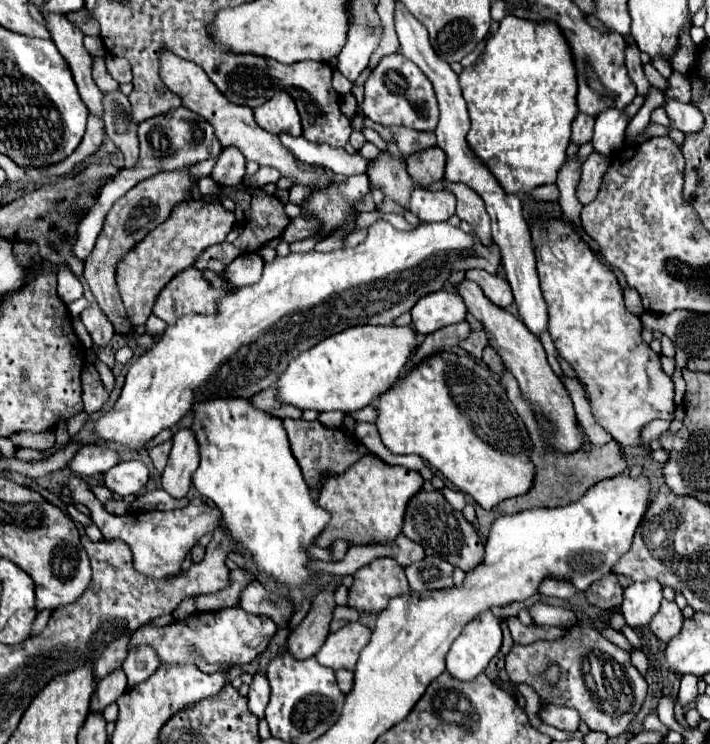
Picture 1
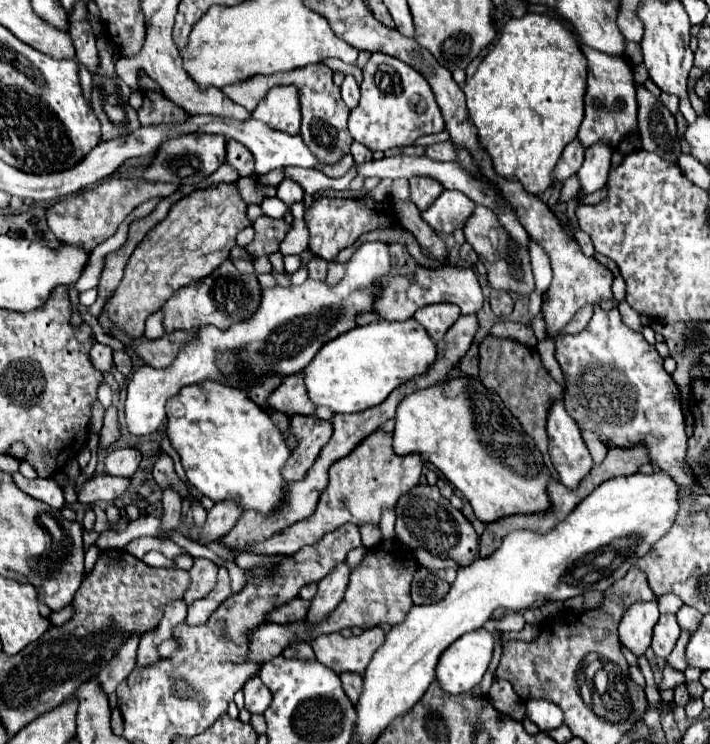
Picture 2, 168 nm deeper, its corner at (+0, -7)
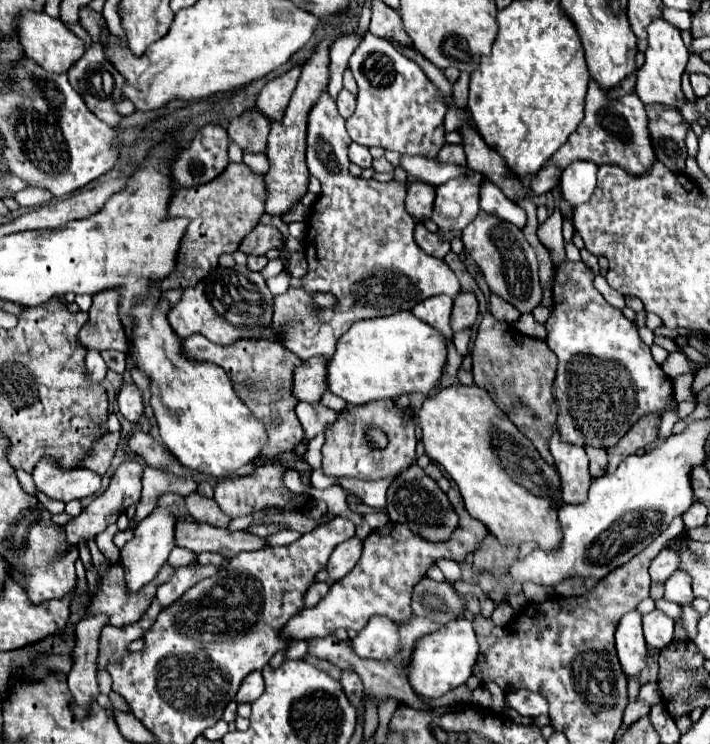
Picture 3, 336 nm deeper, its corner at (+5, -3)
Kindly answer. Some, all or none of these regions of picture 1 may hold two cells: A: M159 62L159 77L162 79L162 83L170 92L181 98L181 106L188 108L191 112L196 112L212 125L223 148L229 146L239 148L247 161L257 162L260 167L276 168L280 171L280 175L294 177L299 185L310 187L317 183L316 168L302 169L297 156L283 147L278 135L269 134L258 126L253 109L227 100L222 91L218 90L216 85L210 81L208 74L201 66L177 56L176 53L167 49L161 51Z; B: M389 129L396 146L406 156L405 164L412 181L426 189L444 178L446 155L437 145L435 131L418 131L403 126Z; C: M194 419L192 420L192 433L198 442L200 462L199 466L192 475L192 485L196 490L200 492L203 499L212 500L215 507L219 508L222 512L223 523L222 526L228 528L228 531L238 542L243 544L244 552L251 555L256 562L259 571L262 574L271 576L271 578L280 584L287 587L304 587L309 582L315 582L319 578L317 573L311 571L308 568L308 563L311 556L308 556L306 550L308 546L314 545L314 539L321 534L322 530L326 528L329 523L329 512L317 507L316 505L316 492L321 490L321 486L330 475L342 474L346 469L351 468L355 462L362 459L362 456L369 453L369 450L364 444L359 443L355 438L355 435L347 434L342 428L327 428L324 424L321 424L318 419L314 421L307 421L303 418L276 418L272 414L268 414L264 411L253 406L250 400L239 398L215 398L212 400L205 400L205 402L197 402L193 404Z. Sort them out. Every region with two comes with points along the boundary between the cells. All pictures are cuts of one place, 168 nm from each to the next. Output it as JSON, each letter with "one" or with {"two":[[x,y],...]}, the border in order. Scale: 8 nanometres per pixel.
{"A":"one","B":{"two":[[437,145],[415,151],[406,157]]},"C":{"two":[[283,419],[282,426],[288,438],[289,448],[297,461],[302,479],[314,493]]}}

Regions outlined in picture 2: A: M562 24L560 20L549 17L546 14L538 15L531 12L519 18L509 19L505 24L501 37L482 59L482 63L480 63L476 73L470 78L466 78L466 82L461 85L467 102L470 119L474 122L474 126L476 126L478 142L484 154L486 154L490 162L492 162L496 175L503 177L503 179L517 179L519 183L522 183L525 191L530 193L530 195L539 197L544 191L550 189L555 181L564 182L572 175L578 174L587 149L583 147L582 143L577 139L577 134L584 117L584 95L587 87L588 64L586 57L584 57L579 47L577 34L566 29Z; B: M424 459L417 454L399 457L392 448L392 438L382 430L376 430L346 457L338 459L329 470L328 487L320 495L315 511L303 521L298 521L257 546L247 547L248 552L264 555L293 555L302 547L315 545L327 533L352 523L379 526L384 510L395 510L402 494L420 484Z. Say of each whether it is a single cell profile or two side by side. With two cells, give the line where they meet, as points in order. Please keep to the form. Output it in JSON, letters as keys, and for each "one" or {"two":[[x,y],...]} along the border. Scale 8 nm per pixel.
{"A":{"two":[[576,138],[570,140],[561,150],[561,154],[552,172],[555,180]]},"B":"one"}

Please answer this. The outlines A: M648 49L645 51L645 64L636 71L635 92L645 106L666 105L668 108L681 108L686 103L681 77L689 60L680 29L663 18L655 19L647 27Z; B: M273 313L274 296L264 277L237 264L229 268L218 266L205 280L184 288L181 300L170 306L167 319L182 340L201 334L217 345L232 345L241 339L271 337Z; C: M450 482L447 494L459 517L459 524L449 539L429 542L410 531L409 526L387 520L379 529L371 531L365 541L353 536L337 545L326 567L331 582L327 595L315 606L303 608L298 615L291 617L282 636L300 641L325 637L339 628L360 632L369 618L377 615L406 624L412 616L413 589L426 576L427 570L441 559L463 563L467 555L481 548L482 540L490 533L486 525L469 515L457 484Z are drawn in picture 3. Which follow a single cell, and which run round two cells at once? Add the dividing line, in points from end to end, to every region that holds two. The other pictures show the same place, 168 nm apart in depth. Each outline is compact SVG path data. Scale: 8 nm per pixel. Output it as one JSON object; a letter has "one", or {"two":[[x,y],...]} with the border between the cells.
{"A":"one","B":"one","C":{"two":[[364,541],[360,557],[352,568],[331,583]]}}

